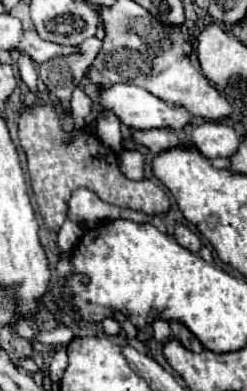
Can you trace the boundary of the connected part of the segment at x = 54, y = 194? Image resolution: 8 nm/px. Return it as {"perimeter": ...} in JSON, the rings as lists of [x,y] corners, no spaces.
{"perimeter":[[[41,105],[35,109],[25,109],[19,117],[19,139],[21,147],[27,153],[31,187],[39,203],[39,211],[45,219],[47,229],[57,231],[65,221],[65,205],[71,193],[79,187],[87,187],[101,201],[127,207],[133,211],[143,211],[147,215],[161,215],[169,211],[169,197],[159,191],[159,187],[149,181],[129,181],[117,167],[117,155],[105,147],[95,135],[87,131],[63,133],[61,131],[61,115],[51,105]]]}

